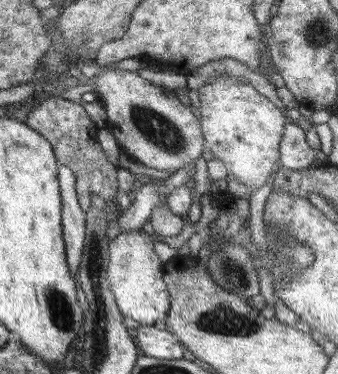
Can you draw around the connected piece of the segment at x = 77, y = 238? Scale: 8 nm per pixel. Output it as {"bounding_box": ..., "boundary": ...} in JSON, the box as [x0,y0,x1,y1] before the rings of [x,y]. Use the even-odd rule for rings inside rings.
{"bounding_box":[57,169,84,272],"boundary":[[[57,169],[57,181],[61,192],[61,224],[64,227],[65,252],[68,255],[69,272],[79,271],[84,246],[84,211],[76,196],[75,178],[71,169]]]}

